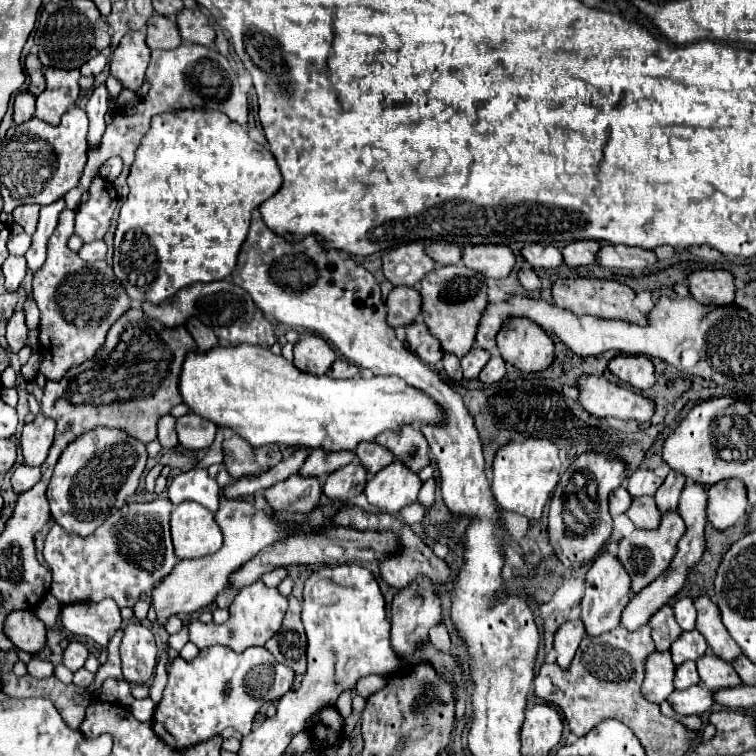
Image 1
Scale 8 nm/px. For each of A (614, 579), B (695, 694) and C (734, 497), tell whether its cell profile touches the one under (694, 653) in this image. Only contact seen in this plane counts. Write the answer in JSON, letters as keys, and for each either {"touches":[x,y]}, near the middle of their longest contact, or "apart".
{"A":"apart","B":"apart","C":"apart"}

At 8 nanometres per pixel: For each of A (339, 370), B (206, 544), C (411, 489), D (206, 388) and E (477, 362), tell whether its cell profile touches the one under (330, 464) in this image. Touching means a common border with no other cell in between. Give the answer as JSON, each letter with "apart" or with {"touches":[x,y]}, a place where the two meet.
{"A":"apart","B":"apart","C":"apart","D":{"touches":[331,450]},"E":"apart"}

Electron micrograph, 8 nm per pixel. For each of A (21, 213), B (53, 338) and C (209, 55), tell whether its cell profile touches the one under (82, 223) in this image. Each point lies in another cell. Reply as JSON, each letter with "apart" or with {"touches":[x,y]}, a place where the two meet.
{"A":"apart","B":{"touches":[74,221]},"C":{"touches":[115,191]}}

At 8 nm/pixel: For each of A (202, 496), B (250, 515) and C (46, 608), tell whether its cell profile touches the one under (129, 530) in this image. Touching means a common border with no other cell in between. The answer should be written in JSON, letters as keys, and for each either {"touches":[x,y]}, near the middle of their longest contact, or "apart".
{"A":{"touches":[168,498]},"B":{"touches":[163,579]},"C":{"touches":[56,599]}}

